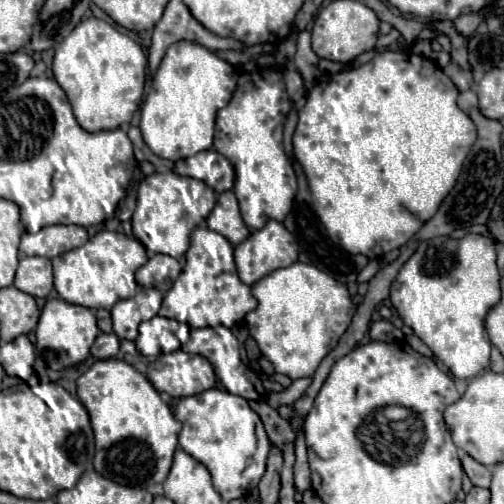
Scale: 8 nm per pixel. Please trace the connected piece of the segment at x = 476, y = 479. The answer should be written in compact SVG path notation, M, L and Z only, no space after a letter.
M471 456L463 458L463 470L469 476L473 486L479 486L479 488L489 488L491 486L491 470L487 466L479 464L477 460L473 460Z

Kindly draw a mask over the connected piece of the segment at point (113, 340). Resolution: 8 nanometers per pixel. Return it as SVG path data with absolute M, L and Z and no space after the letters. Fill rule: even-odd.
M101 332L95 340L95 344L91 346L91 354L95 358L113 358L119 352L119 338L117 334L105 334Z

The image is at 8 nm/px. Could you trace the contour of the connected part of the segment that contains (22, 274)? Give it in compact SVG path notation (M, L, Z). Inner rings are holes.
M23 256L15 274L15 288L35 298L45 298L53 290L53 268L49 258Z

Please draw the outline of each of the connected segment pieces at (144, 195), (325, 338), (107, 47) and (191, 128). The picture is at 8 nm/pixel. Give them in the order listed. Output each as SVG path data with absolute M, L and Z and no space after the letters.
M173 172L147 176L139 184L137 192L137 208L133 212L133 234L149 252L167 254L173 258L181 258L189 248L191 232L203 222L199 212L199 202L195 202L189 194L189 180L185 176L177 176Z
M303 262L267 274L251 286L251 292L259 304L245 316L249 334L275 372L291 380L313 376L319 362L337 346L355 314L347 286Z
M89 18L75 26L75 30L55 50L53 74L65 90L77 122L87 132L113 130L131 122L143 98L147 58L141 46L115 26Z
M191 40L171 44L141 104L139 128L151 152L167 160L181 160L209 150L213 146L215 114L231 100L237 78L237 70L213 50Z

